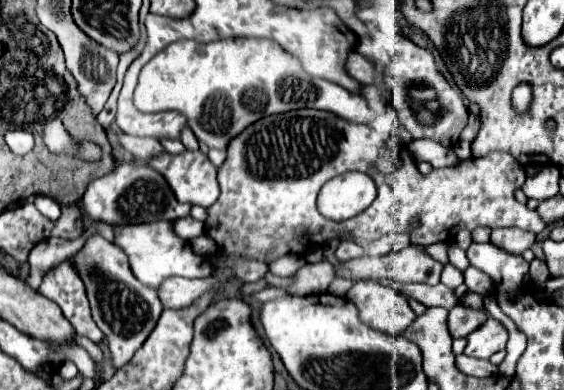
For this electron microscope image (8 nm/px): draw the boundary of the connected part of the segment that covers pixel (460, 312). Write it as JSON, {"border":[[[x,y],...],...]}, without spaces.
{"border":[[[456,305],[454,309],[450,309],[450,315],[448,315],[450,335],[454,339],[456,337],[466,337],[474,329],[478,329],[486,319],[488,319],[488,315],[482,309],[470,309],[470,307]]]}

